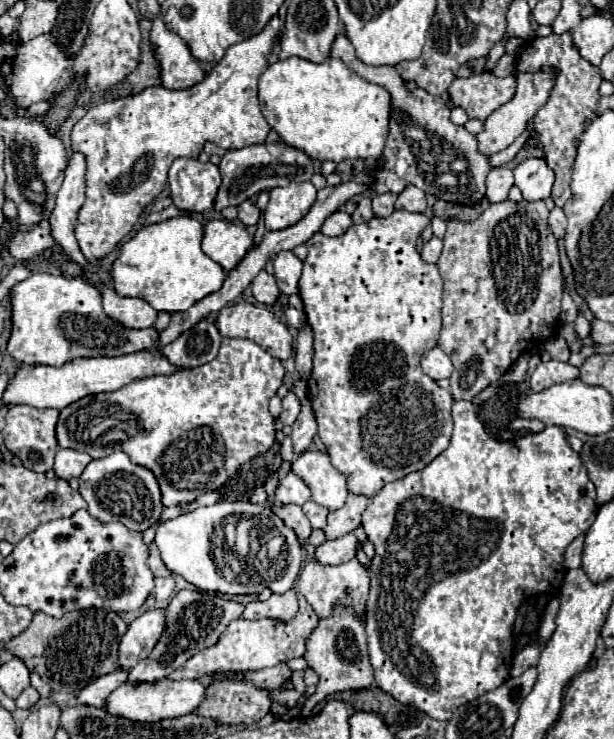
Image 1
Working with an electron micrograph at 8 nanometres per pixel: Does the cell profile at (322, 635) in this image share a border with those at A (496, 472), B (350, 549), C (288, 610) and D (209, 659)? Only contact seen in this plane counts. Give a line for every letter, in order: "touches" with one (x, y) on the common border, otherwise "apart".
A: touches (367, 652)
B: apart
C: apart
D: touches (308, 637)

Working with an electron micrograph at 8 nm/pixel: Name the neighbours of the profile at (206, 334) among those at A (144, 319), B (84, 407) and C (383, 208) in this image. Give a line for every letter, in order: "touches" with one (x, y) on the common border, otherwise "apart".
A: apart
B: touches (208, 362)
C: apart

